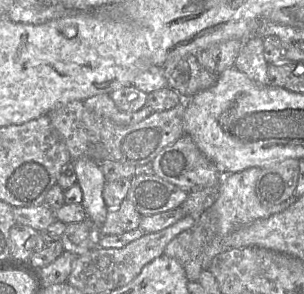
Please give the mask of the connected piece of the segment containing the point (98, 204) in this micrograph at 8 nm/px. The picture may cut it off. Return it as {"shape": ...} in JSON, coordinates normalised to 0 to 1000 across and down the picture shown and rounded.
{"shape":[[[266,534],[237,548],[253,622],[270,643],[270,697],[286,741],[309,765],[313,789],[329,793],[359,718],[339,677],[349,612],[332,578],[332,558],[289,534]]]}

